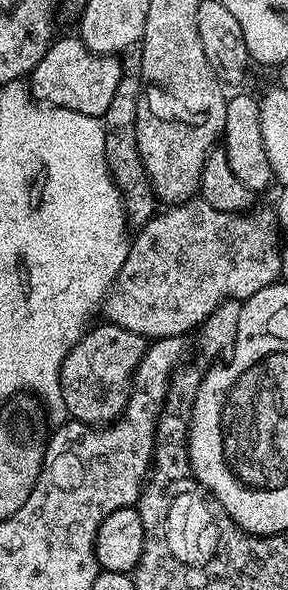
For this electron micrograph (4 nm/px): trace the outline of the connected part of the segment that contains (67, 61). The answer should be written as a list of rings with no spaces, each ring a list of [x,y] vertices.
[[[58,37],[49,51],[39,60],[39,64],[28,75],[27,82],[31,93],[38,103],[62,106],[75,112],[83,112],[92,118],[101,118],[115,96],[115,88],[123,77],[120,57],[112,54],[93,54],[80,37]]]

